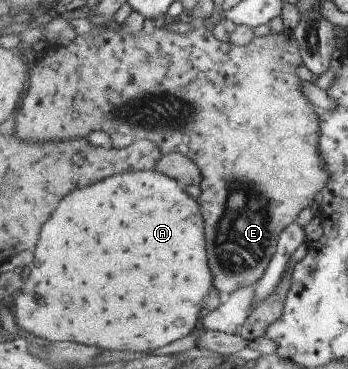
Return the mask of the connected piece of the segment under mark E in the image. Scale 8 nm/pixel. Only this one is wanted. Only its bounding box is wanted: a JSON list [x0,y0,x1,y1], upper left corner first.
[16,26,332,297]

